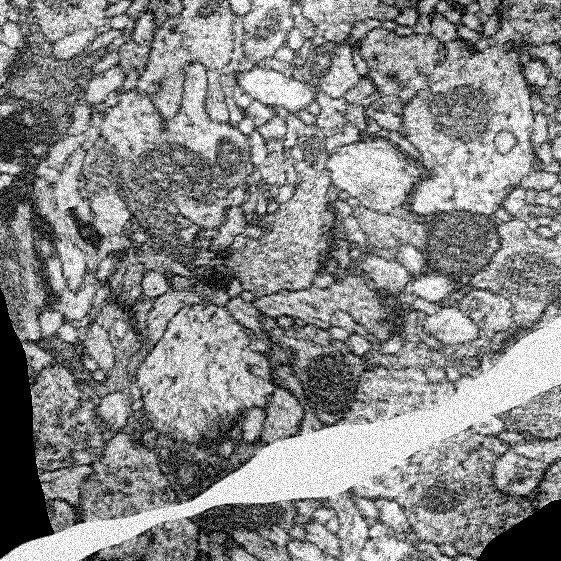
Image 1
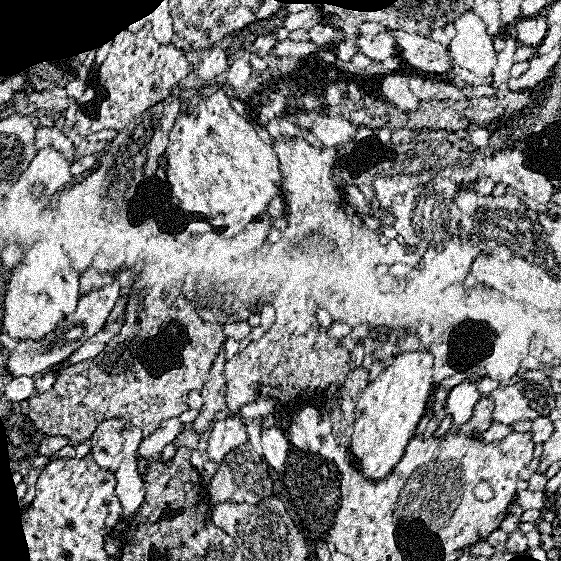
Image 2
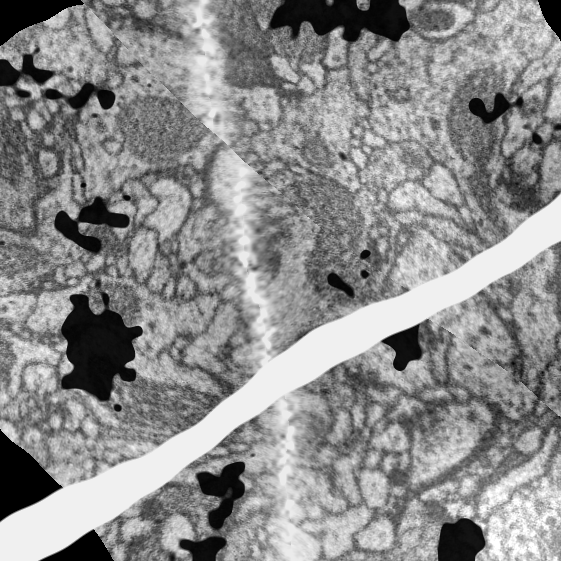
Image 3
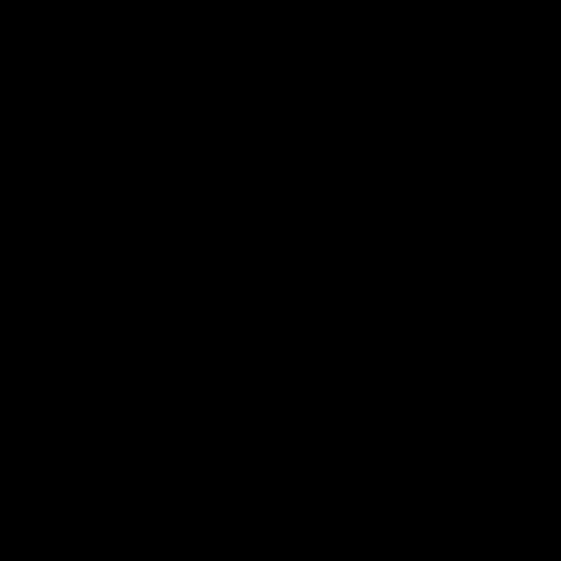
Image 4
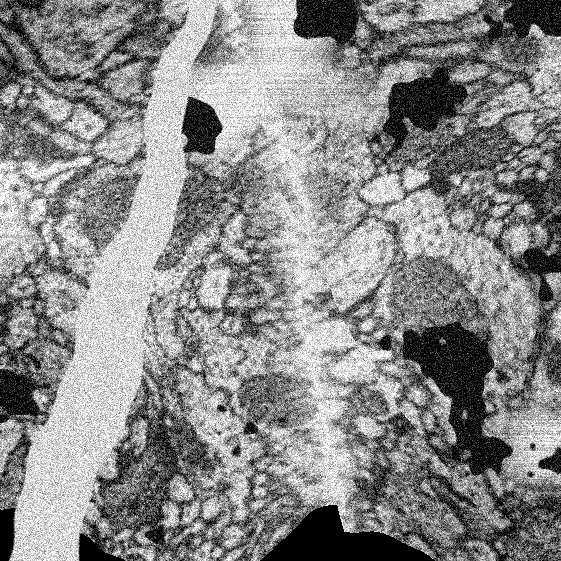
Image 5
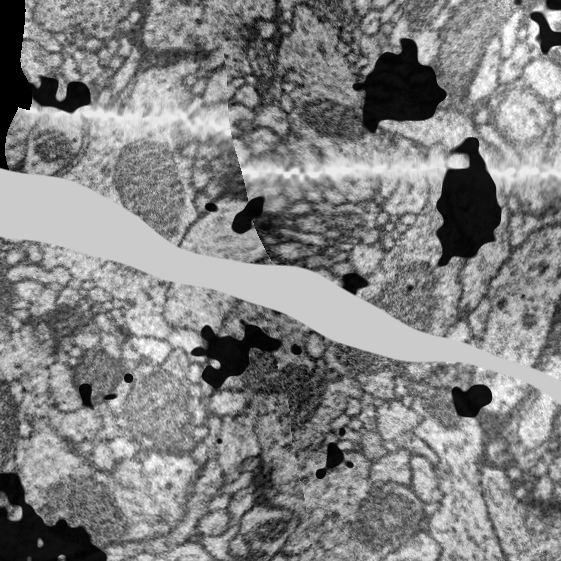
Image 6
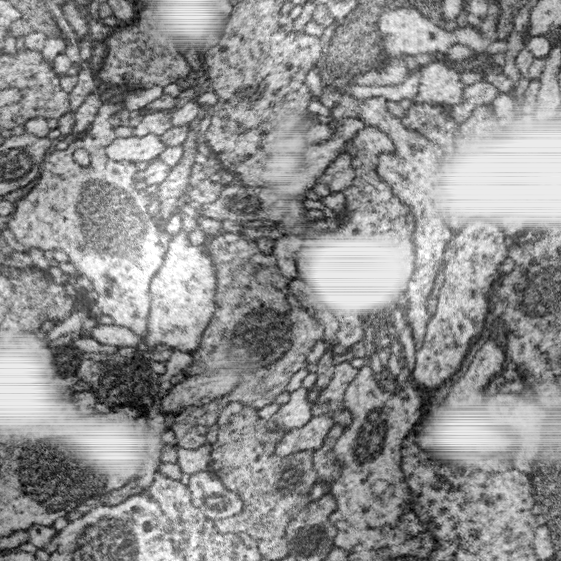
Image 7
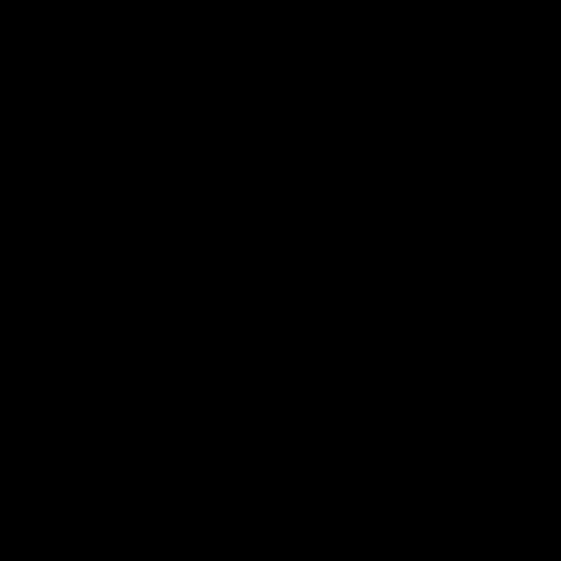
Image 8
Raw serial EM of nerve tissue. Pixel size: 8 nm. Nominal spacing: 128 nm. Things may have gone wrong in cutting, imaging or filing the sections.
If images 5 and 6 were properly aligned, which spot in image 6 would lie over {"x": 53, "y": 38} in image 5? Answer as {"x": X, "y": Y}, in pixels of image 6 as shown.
{"x": 486, "y": 538}

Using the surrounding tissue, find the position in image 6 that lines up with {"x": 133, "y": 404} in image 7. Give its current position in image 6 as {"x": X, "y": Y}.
{"x": 157, "y": 439}

